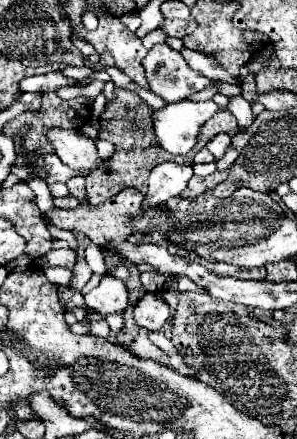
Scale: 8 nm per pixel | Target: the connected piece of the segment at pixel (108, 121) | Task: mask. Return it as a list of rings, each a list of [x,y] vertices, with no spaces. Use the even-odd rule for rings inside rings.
[[[114,88],[114,98],[110,102],[106,102],[106,108],[100,116],[100,138],[106,138],[108,142],[112,142],[116,146],[112,158],[108,158],[106,162],[100,164],[100,168],[96,168],[96,172],[90,172],[90,176],[86,176],[86,192],[88,192],[88,202],[98,204],[108,200],[110,196],[114,196],[116,192],[132,186],[138,192],[148,192],[148,172],[160,164],[160,162],[180,162],[180,164],[192,164],[194,154],[204,148],[216,134],[220,132],[230,132],[236,128],[236,118],[228,112],[228,110],[218,110],[206,124],[202,124],[200,132],[198,132],[198,142],[191,152],[180,156],[180,154],[170,154],[164,148],[160,148],[156,134],[154,134],[154,114],[156,110],[144,102],[134,90],[124,90],[124,88]]]

